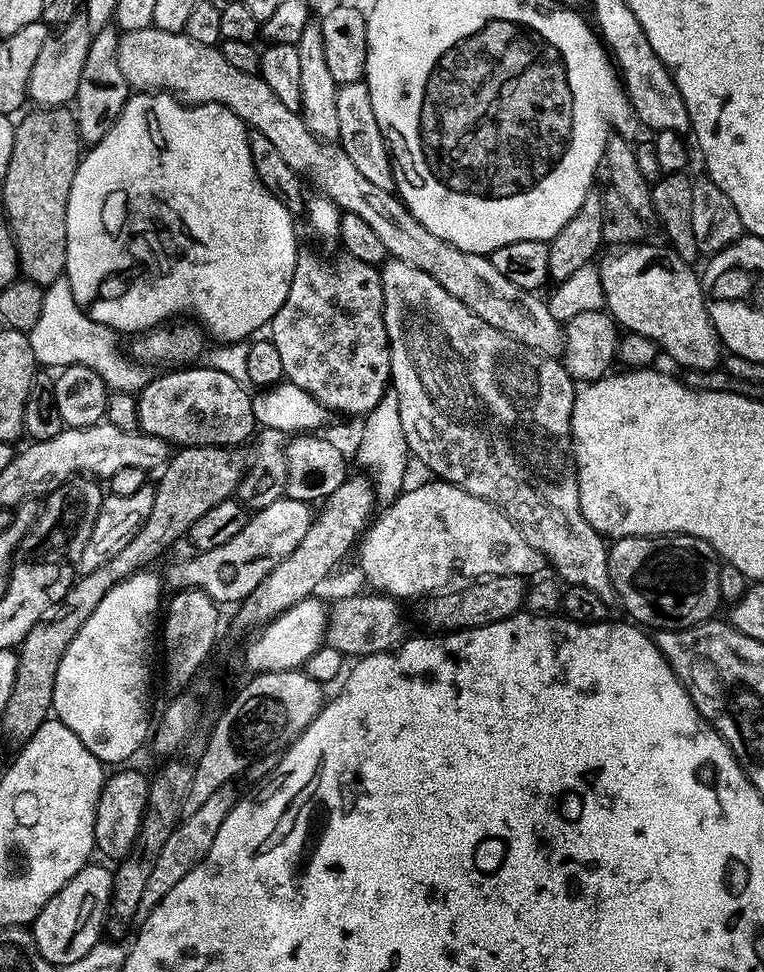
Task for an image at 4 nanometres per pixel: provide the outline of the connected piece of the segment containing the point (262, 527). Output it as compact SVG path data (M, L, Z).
M282 498L278 502L270 502L270 506L253 511L248 518L248 524L230 538L230 542L222 546L214 546L214 550L196 552L189 560L176 564L166 572L166 580L173 584L173 589L183 590L197 588L202 590L217 605L239 605L302 542L306 530L310 530L314 508L311 503L303 500Z

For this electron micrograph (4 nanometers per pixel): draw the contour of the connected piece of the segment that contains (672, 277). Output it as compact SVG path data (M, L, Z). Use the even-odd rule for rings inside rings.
M641 242L639 244L629 244L627 246L621 247L619 250L612 250L608 257L604 261L601 259L599 261L598 267L600 269L600 277L602 278L602 290L604 291L604 302L606 305L606 311L613 320L616 321L617 325L621 329L637 332L642 334L646 338L650 338L654 341L657 346L657 349L661 353L664 352L673 360L676 364L681 364L681 369L691 370L694 372L710 372L717 367L716 364L720 360L720 352L722 353L722 345L720 342L720 336L714 330L712 325L712 319L708 313L708 301L704 298L704 286L701 280L701 277L698 275L697 269L696 272L692 269L693 265L689 261L684 260L679 254L674 251L669 250L667 247L659 248L656 244L648 244L649 242Z

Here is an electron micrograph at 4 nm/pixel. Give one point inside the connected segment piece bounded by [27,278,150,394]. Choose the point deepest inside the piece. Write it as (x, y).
(64, 335)

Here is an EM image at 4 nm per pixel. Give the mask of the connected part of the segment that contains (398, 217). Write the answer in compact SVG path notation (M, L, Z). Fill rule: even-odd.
M147 28L146 30L130 30L129 32L119 33L118 42L118 67L122 70L122 78L126 78L129 89L139 90L140 92L167 92L181 101L193 104L224 104L240 119L249 129L255 130L258 134L264 135L267 140L280 153L286 161L286 166L290 166L299 172L301 177L309 185L313 184L315 191L322 196L328 196L340 207L341 213L349 212L358 214L358 218L363 218L367 224L374 229L374 235L382 241L382 246L386 246L389 257L394 260L401 260L434 278L458 302L462 302L478 318L490 322L498 330L502 330L506 335L513 336L520 344L525 344L528 348L533 348L543 356L553 358L563 357L564 354L564 329L561 321L550 314L547 299L541 298L536 292L527 292L522 286L514 286L510 278L505 278L503 274L492 265L488 256L479 256L458 250L452 244L447 244L442 238L430 234L426 226L422 226L410 214L406 205L400 201L400 197L381 190L379 186L374 186L374 182L369 182L362 173L354 167L354 162L346 158L346 150L340 148L339 143L325 142L318 139L300 117L299 112L289 110L279 98L266 86L264 79L255 72L237 70L230 66L226 58L222 58L219 47L211 48L202 46L202 42L194 42L183 32L167 32L157 28Z

